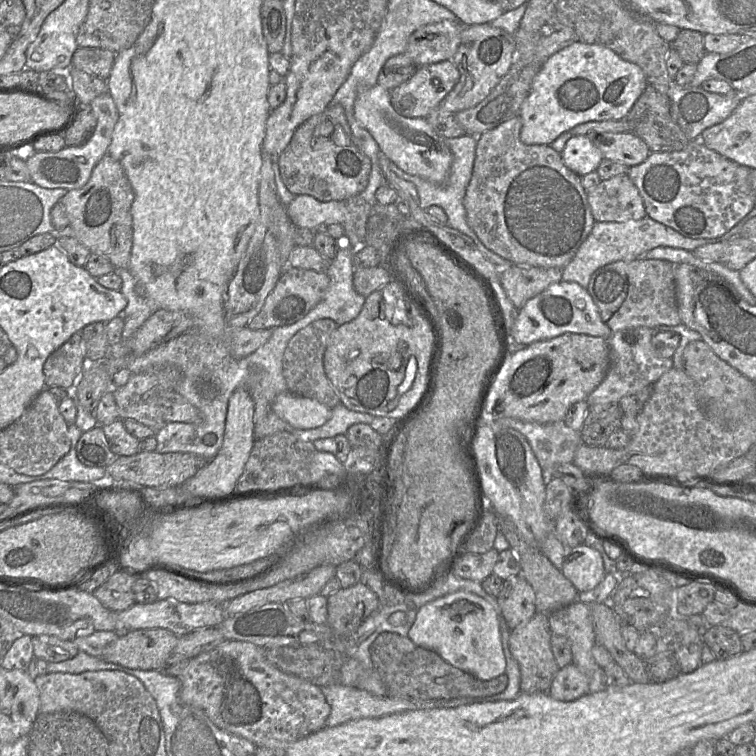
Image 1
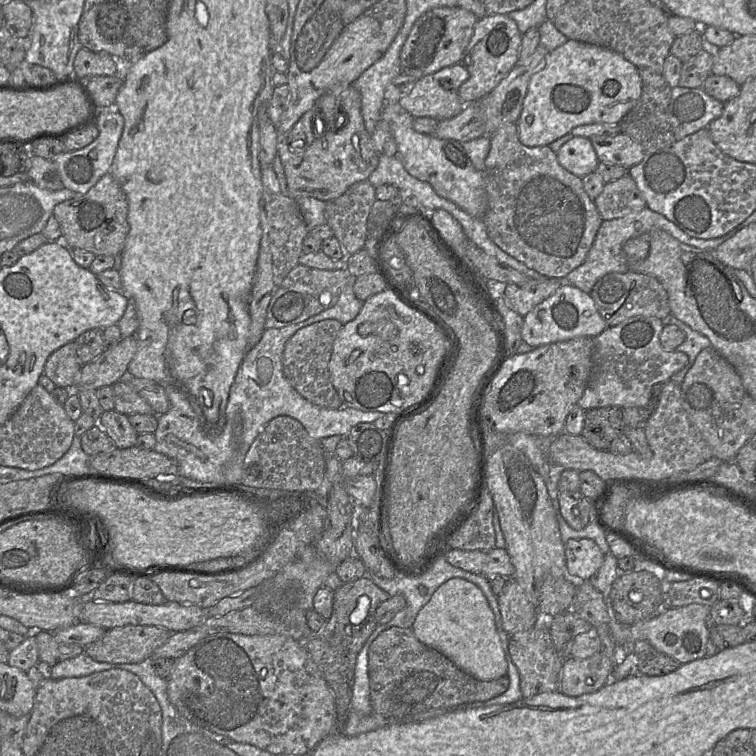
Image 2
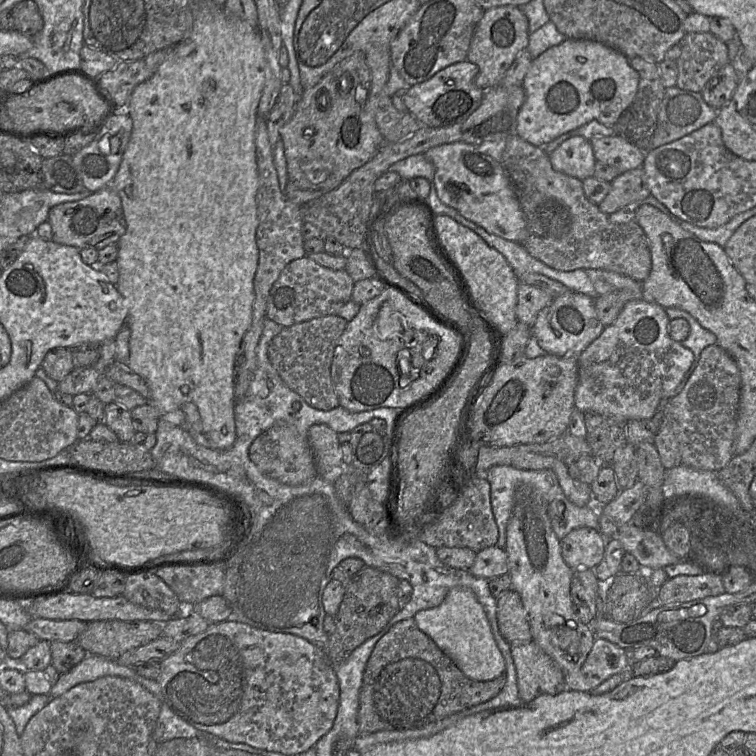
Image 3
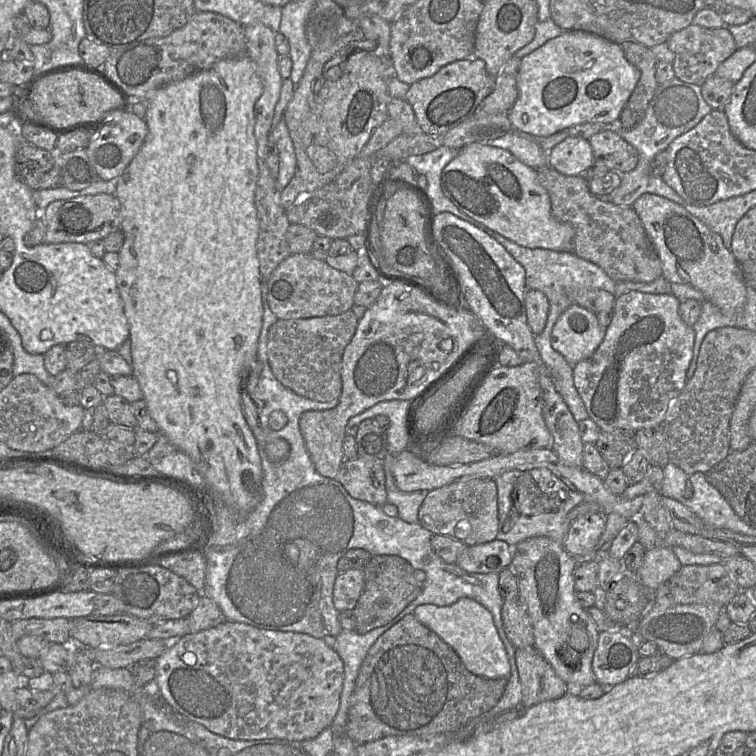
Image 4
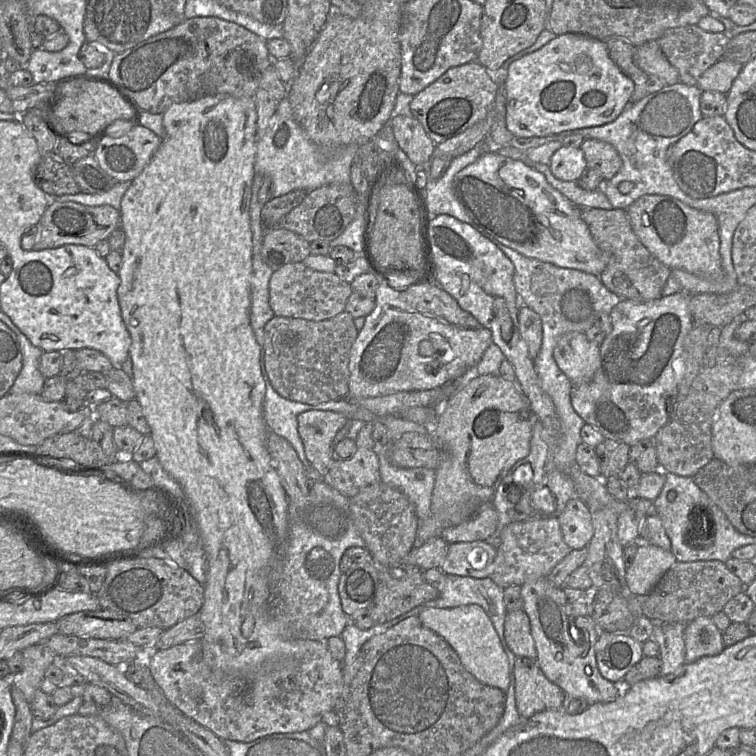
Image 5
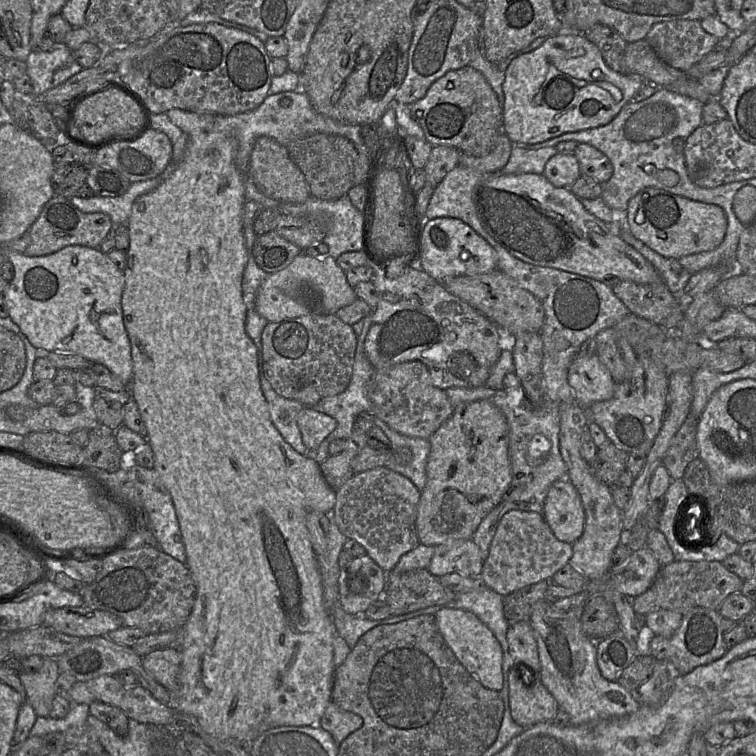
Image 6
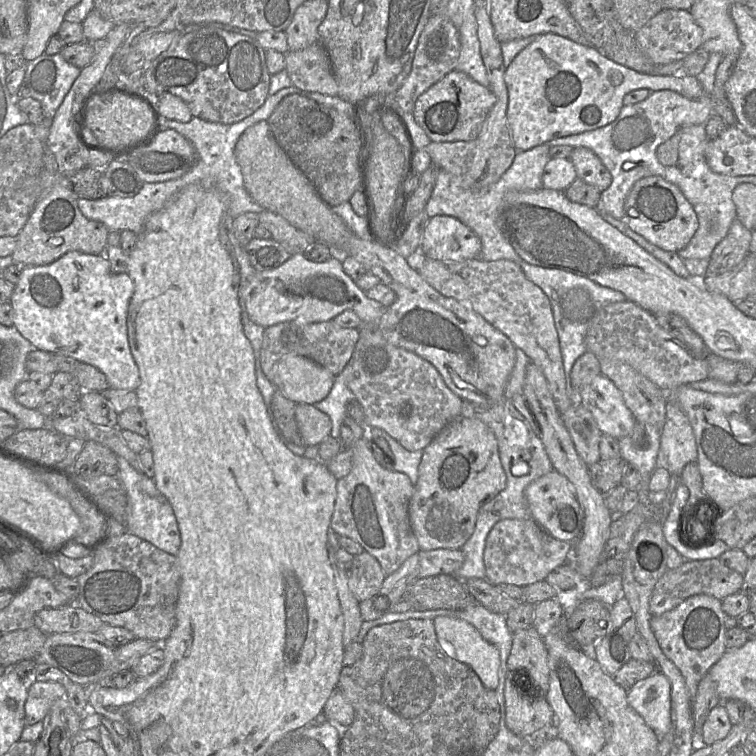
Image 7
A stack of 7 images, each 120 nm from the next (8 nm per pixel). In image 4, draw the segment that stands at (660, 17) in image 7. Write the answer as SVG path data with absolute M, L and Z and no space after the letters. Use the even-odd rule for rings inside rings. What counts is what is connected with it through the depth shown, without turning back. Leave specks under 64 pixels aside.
M693 23L672 34L666 43L674 53L672 66L676 78L682 82L700 87L707 78L715 74L718 66L737 49L734 38L726 27L708 29Z

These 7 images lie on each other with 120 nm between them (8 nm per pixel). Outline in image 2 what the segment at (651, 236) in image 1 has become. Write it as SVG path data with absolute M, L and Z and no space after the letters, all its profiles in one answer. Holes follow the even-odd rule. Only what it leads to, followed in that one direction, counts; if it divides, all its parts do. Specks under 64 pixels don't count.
M644 207L637 213L632 213L621 218L603 220L585 261L565 277L566 282L589 294L595 283L604 275L628 271L629 267L622 252L624 243L631 238L648 234L653 229L663 230L680 242L701 250L713 251L721 245L722 242L718 240L704 241L700 238L692 237L662 214L652 211L648 207Z

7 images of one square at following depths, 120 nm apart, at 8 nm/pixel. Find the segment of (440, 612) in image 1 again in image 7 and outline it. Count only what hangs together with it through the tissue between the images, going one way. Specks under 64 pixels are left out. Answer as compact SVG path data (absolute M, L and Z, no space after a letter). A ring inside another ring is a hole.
M438 616L434 619L434 626L437 638L444 651L450 657L471 667L486 688L496 690L499 684L499 649L486 641L479 631L465 620Z

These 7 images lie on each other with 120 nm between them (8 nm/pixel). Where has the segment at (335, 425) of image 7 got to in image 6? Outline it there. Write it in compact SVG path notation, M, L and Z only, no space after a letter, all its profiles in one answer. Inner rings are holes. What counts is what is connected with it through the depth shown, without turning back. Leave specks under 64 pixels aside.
M372 313L364 319L362 332L357 336L353 372L347 388L340 394L321 398L315 410L333 417L337 426L332 432L334 438L347 439L353 429L356 416L363 411L371 411L369 386L373 382L375 369L369 362L364 349L364 341L369 332Z

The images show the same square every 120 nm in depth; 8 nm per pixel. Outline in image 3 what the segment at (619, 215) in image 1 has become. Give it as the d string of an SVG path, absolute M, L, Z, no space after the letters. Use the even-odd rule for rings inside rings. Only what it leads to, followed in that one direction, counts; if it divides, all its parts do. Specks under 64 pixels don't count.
M641 166L621 173L611 181L609 193L598 206L602 212L610 215L634 201L647 198L649 195L651 192Z

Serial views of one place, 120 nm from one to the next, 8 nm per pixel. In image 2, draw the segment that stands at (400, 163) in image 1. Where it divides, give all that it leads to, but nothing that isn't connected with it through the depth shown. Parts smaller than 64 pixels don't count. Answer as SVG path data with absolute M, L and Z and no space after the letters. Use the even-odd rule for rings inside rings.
M384 99L384 105L382 106L381 109L381 118L386 120L389 125L390 128L392 130L392 133L394 135L395 141L396 141L396 145L397 145L397 153L396 155L398 156L398 158L401 160L404 168L406 169L406 171L413 177L417 178L420 181L423 182L427 182L428 184L430 184L432 186L432 188L434 189L434 191L441 197L453 202L454 204L456 204L458 207L460 207L461 209L463 209L465 212L467 212L468 214L470 214L471 216L477 218L477 219L482 219L482 217L484 216L484 214L487 211L487 205L488 205L488 201L487 201L487 193L486 193L486 189L485 189L485 182L484 182L484 176L482 171L476 169L473 164L471 163L469 157L467 156L463 145L461 142L456 141L456 140L448 140L448 139L440 139L437 138L433 135L429 135L429 134L422 134L422 133L418 133L417 131L414 130L413 128L413 117L407 112L405 111L398 103L387 103L385 102Z

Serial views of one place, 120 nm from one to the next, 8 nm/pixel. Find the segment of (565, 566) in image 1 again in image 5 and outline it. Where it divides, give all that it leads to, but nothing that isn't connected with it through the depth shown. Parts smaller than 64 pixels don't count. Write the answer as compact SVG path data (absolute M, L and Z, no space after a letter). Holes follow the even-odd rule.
M574 497L557 517L563 540L572 550L585 548L594 534L591 513L586 504Z

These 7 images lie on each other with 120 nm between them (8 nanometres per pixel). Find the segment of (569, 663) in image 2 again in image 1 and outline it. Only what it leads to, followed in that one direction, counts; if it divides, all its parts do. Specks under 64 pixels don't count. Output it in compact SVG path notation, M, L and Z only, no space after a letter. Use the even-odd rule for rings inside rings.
M570 663L558 671L547 693L555 700L574 701L589 693L589 679Z

